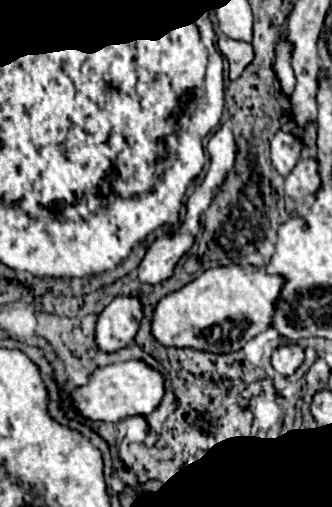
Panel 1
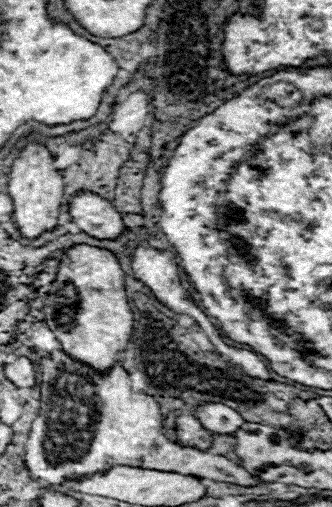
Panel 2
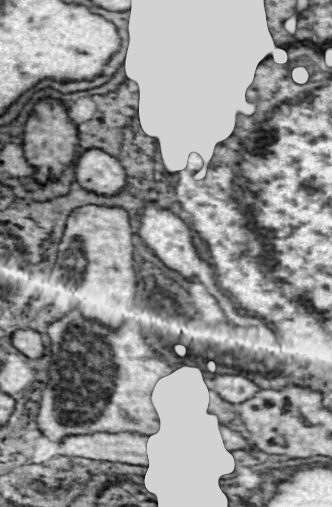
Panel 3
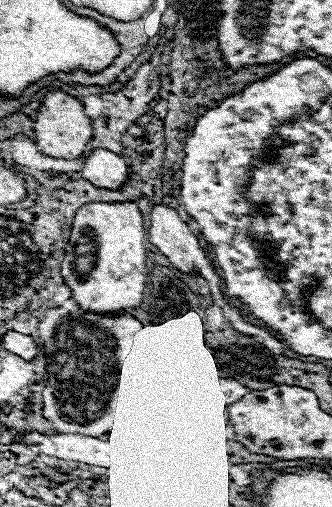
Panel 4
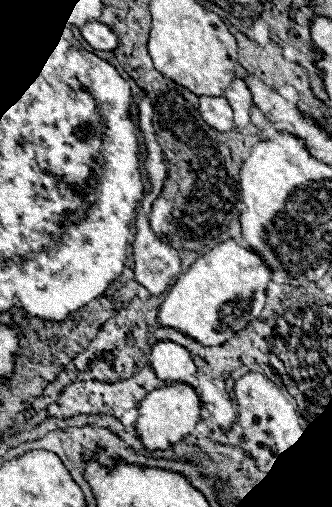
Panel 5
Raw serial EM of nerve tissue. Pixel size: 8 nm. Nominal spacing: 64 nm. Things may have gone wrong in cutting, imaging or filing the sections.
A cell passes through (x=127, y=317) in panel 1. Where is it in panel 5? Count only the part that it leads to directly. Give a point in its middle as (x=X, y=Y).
(x=171, y=361)

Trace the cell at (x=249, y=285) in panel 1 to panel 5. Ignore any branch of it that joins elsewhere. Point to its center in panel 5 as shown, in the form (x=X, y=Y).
(x=222, y=291)

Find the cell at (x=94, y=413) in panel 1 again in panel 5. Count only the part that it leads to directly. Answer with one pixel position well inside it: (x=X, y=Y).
(x=166, y=414)

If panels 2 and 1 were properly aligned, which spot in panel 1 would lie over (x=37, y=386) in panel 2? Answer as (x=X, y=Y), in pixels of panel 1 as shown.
(x=298, y=344)

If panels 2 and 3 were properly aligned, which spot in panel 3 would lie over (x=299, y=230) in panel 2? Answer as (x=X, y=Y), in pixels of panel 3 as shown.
(x=301, y=192)

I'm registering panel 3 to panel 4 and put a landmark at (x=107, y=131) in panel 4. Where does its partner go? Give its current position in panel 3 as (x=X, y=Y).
(x=98, y=126)

